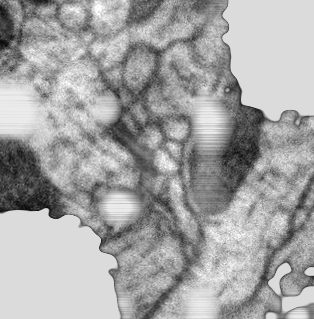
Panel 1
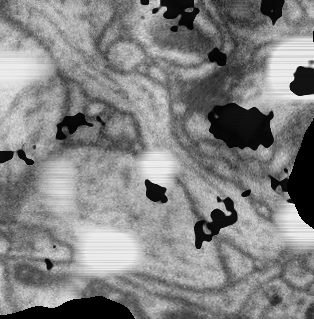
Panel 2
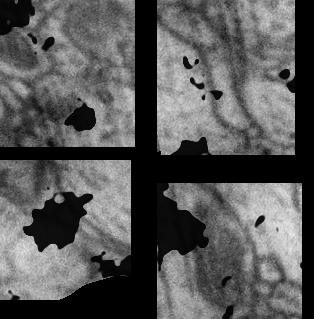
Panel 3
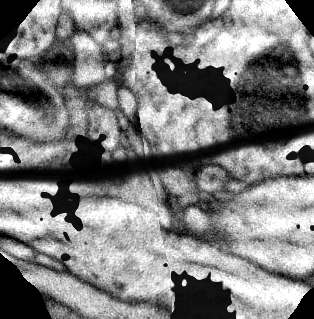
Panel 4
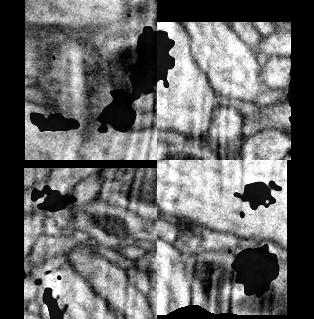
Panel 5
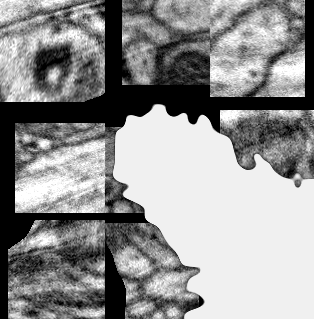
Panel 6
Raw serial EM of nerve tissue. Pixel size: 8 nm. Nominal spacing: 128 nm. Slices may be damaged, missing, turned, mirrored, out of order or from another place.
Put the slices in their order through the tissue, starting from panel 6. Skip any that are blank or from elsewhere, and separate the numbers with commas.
6, 5, 2, 3, 1, 4

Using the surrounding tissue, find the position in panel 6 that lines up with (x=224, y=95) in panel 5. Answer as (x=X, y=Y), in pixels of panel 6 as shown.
(x=134, y=4)

